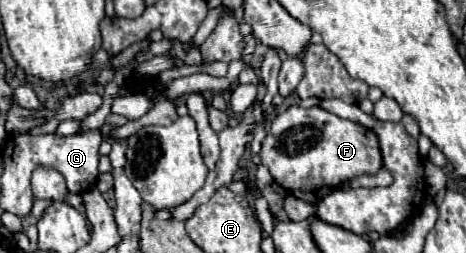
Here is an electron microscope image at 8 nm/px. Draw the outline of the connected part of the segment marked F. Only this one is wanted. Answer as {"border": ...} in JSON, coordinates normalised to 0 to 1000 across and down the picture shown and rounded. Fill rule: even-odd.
{"border":[[[620,423],[594,455],[560,581],[560,636],[590,723],[637,787],[685,802],[702,763],[770,692],[805,692],[822,660],[809,534],[758,478],[732,470],[689,423]]]}

